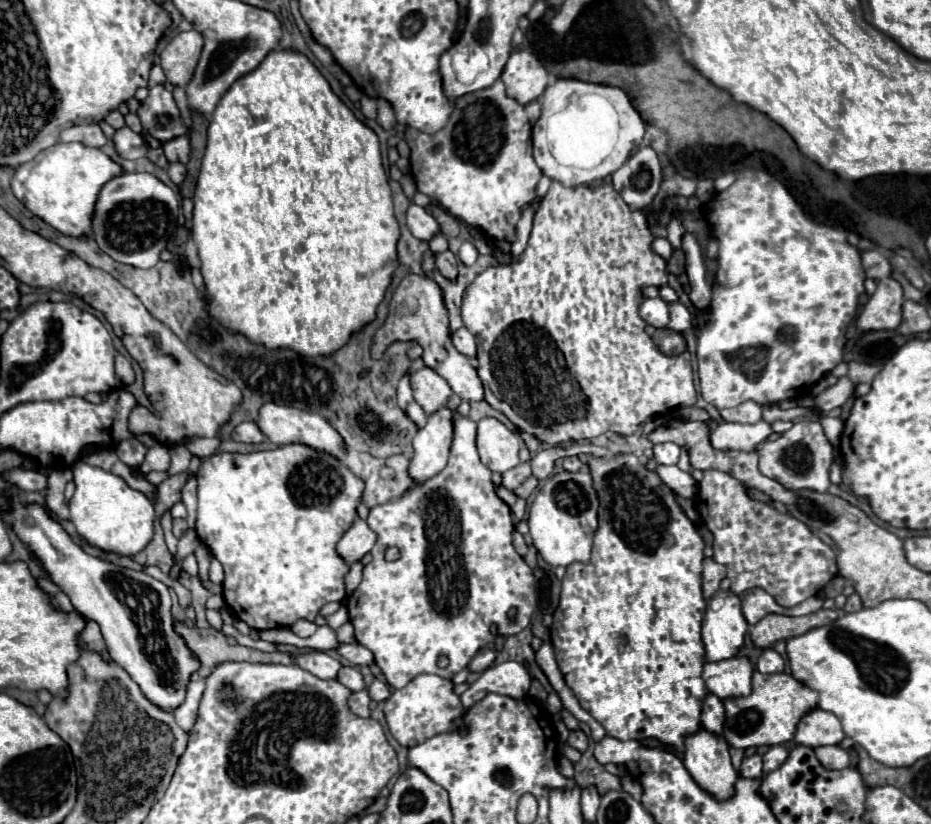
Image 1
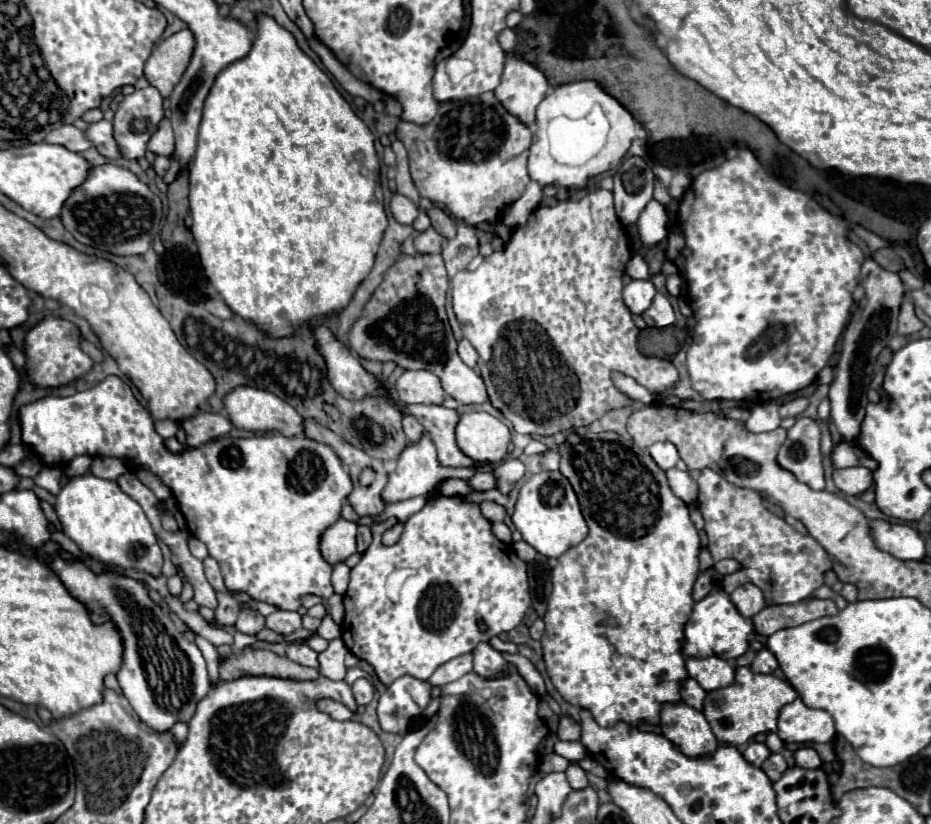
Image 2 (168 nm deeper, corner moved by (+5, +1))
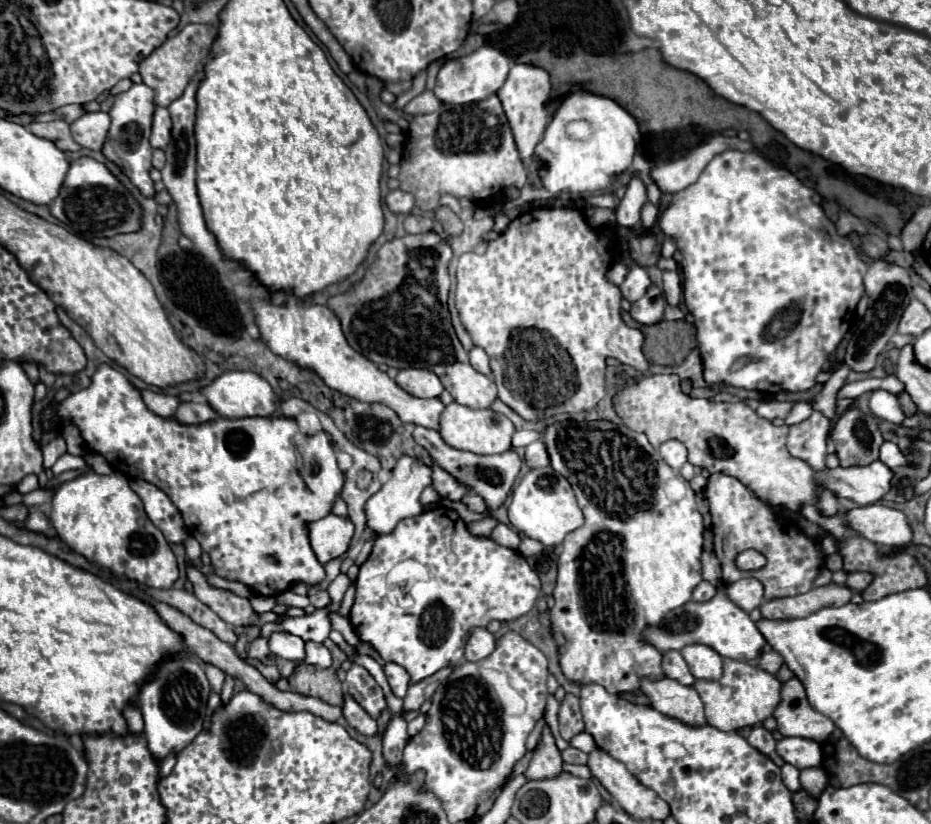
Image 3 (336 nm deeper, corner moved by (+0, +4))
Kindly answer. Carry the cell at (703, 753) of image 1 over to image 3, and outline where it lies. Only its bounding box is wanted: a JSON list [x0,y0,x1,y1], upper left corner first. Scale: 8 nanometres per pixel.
[640,676,706,726]

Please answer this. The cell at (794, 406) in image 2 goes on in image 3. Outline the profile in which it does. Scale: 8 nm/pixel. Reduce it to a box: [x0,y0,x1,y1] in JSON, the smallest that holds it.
[756,400,792,420]

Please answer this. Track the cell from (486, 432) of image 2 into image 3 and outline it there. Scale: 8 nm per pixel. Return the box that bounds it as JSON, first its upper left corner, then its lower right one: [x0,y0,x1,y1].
[438,404,514,454]

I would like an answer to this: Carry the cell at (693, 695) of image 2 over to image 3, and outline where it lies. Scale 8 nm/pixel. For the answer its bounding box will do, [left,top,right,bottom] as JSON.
[662,650,694,686]

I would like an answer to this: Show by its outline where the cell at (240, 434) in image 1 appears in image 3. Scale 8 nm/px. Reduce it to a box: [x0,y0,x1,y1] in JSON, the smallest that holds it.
[176,402,216,424]

